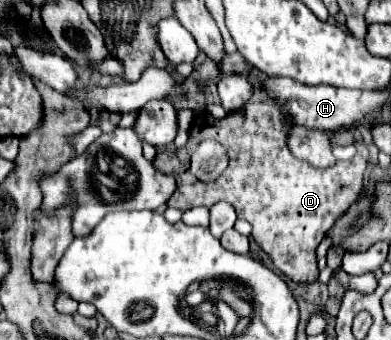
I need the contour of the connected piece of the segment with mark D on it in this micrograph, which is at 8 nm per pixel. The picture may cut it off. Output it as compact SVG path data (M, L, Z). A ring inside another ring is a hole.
M246 103L245 108L243 111L228 113L228 117L220 121L212 119L212 115L208 113L198 115L192 123L190 141L184 149L178 149L178 153L156 153L154 167L170 171L178 183L178 189L168 199L168 207L186 211L196 205L210 207L218 201L228 201L230 205L234 205L234 209L236 205L242 205L244 209L246 201L248 211L244 213L244 219L252 225L254 241L270 257L274 267L296 283L316 281L316 247L324 239L326 231L334 225L334 221L360 197L366 159L356 157L354 165L350 161L338 161L334 167L320 171L310 163L296 159L288 151L286 135L290 125L284 123L284 117L276 103ZM202 139L220 141L230 155L228 169L212 183L196 179L188 169L190 151L194 151L194 147Z

